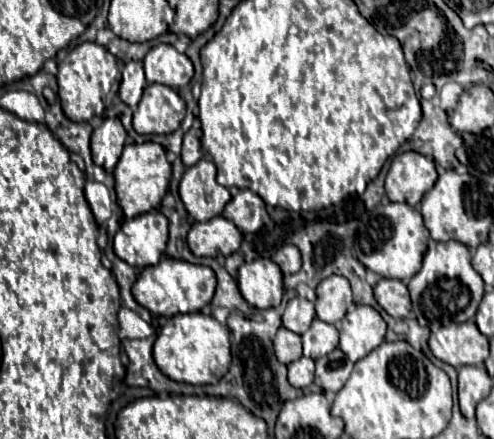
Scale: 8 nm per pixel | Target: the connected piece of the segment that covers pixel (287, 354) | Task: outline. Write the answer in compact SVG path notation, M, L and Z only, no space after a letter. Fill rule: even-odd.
M281 327L275 335L275 355L281 363L291 363L291 361L297 361L303 353L301 353L301 337L297 333L291 333L289 329Z

